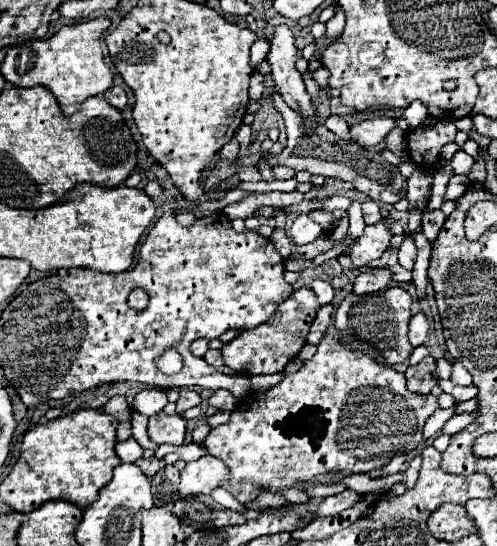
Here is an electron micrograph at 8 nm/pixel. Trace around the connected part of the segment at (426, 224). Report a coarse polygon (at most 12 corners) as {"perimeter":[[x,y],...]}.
{"perimeter":[[442,210],[422,215],[422,232],[431,243],[436,240],[446,216]]}

